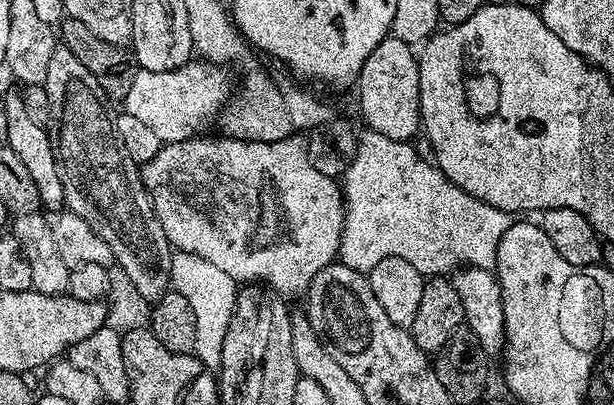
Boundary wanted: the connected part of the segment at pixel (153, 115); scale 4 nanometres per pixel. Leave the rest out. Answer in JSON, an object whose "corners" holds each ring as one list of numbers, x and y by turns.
{"corners":[[190,60,185,66,172,71,137,71,135,78,129,79,124,95,125,113,137,119,156,132,162,144,183,142,201,135,206,125,222,108,228,90,218,90,218,78,214,78,213,67,202,60]]}

